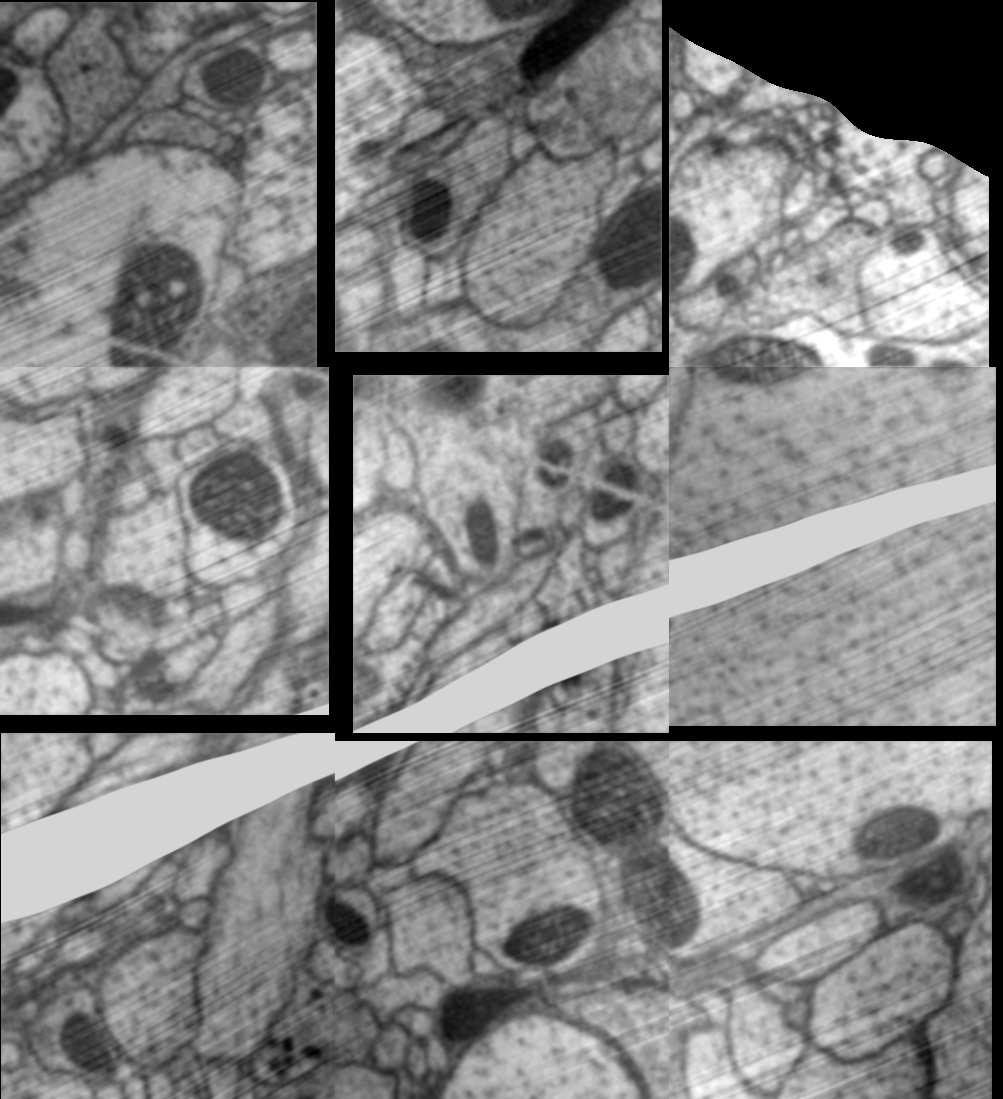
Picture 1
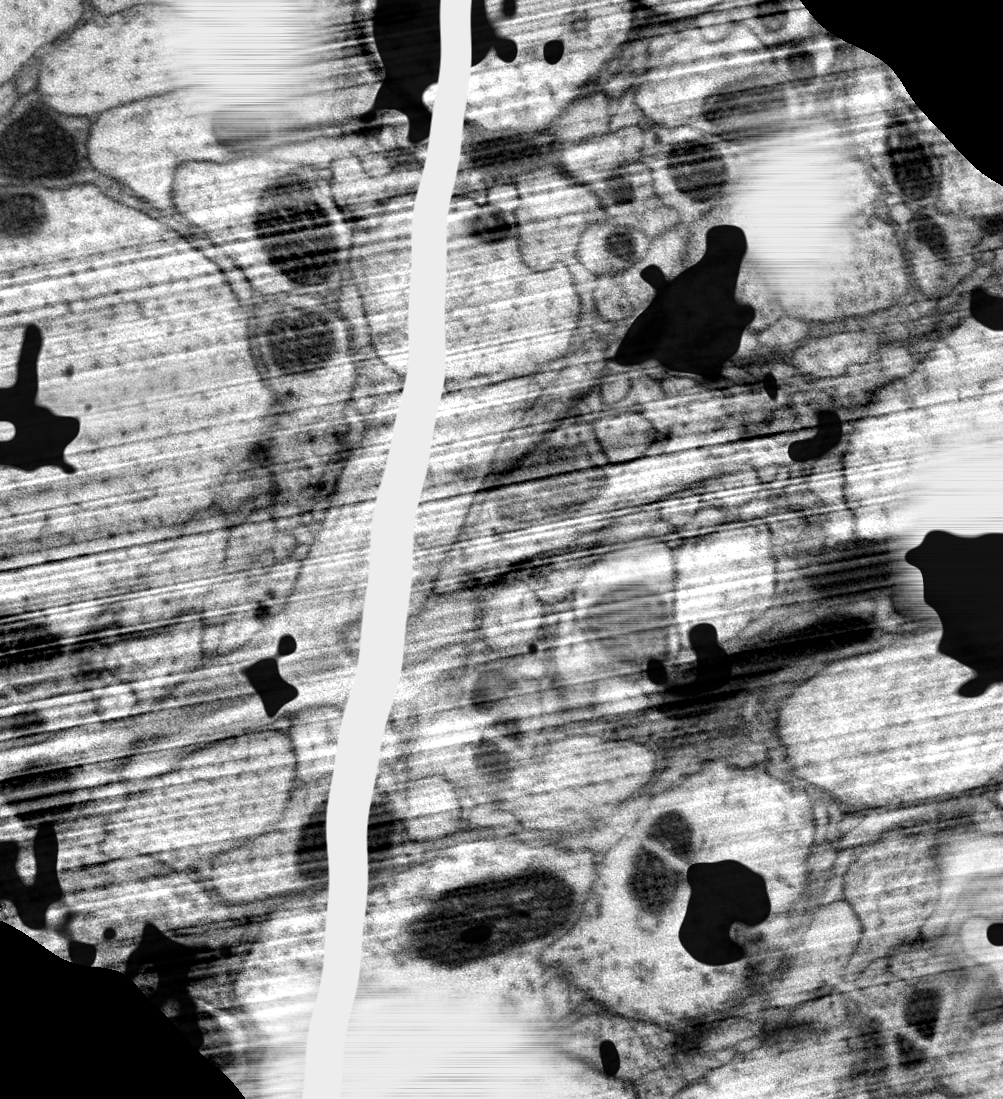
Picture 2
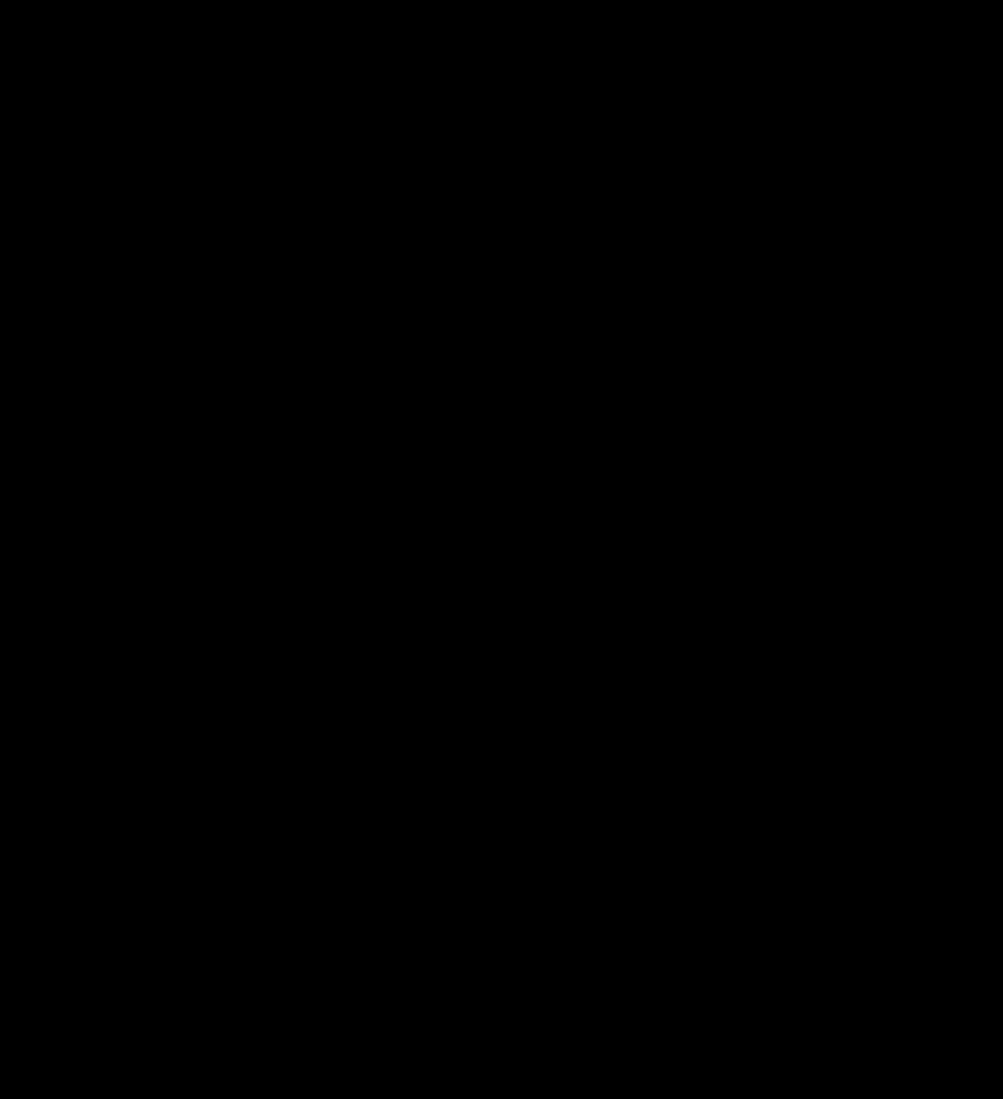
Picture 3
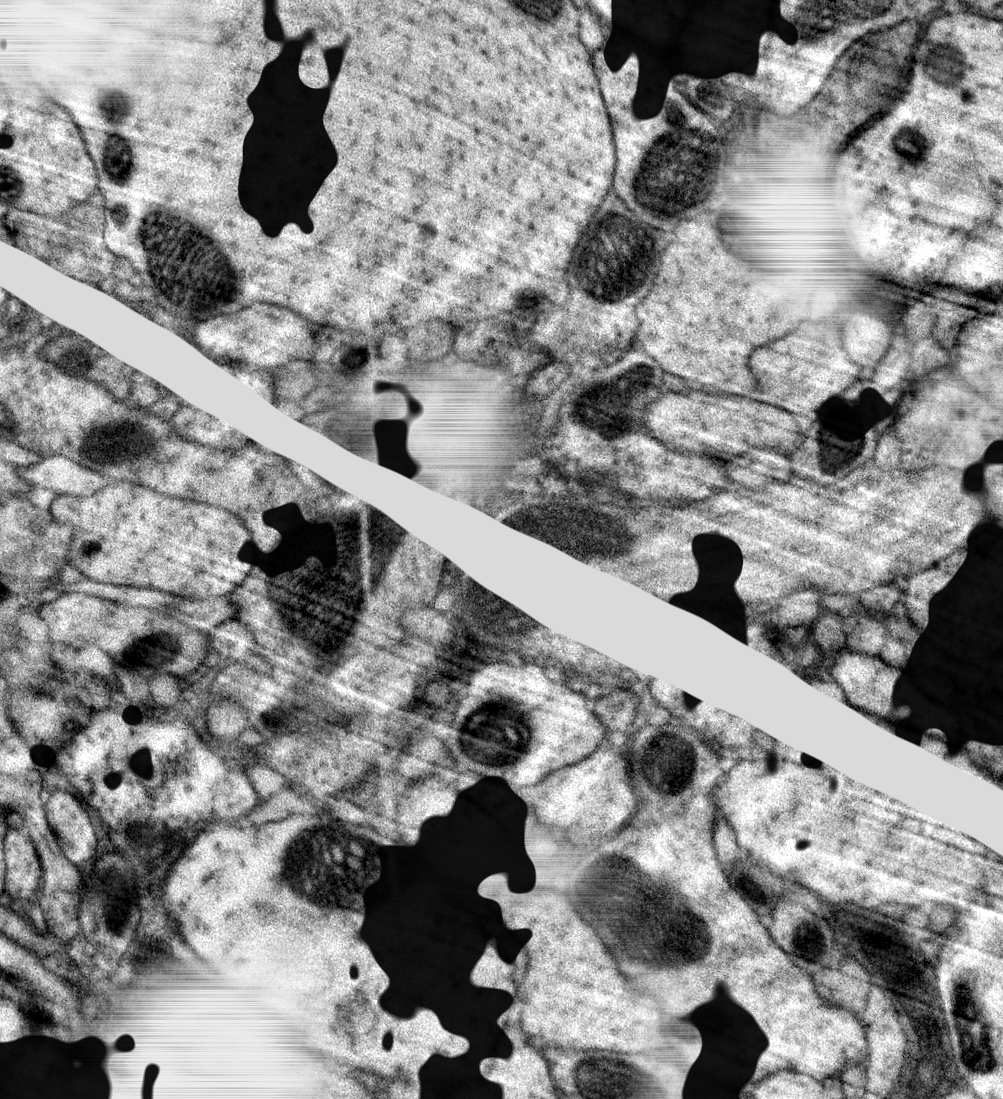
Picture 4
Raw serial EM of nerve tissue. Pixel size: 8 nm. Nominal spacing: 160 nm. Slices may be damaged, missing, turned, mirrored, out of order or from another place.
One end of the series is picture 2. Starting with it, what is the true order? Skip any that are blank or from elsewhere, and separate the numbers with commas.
2, 1, 4

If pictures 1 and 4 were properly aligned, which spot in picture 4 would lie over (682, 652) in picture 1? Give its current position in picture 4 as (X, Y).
(461, 231)

